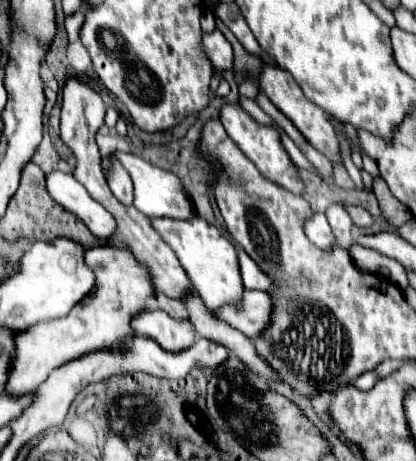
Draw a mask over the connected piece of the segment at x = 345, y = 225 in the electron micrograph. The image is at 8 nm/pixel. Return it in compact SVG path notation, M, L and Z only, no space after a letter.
M332 204L326 210L326 218L332 226L334 232L334 246L332 248L342 248L342 250L350 250L350 246L354 246L354 238L352 238L352 220L344 208L344 204Z

